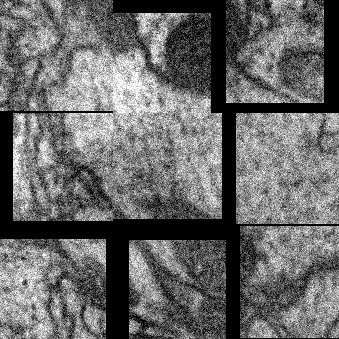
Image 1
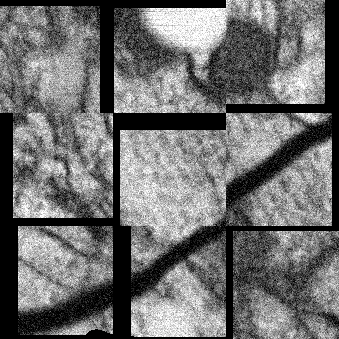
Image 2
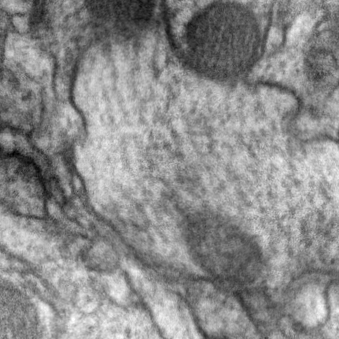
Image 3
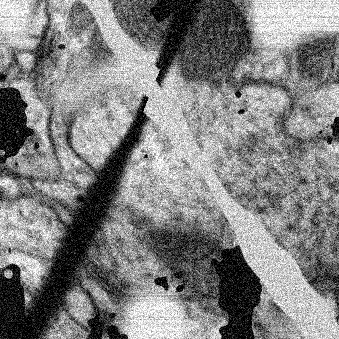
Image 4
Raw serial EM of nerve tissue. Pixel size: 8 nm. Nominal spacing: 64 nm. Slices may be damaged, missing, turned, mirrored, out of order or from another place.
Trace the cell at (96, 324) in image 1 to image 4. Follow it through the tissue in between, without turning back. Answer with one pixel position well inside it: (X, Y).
(80, 306)

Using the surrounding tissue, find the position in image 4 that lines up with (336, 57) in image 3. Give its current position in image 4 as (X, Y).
(332, 54)

